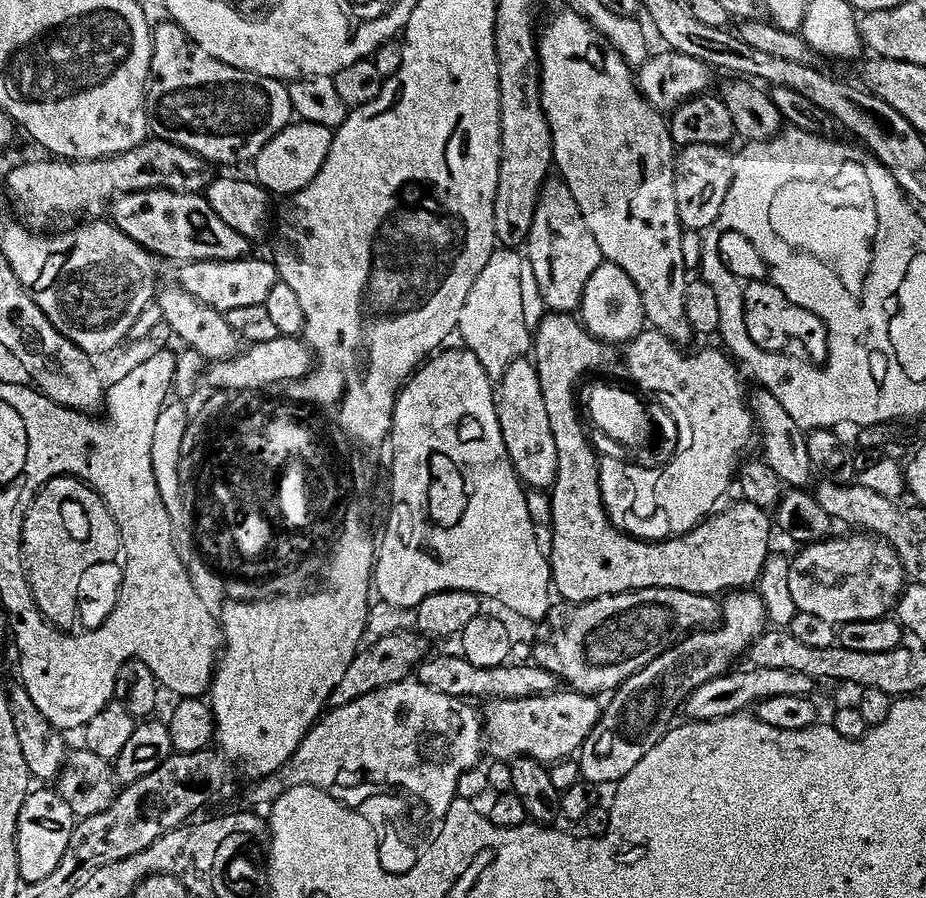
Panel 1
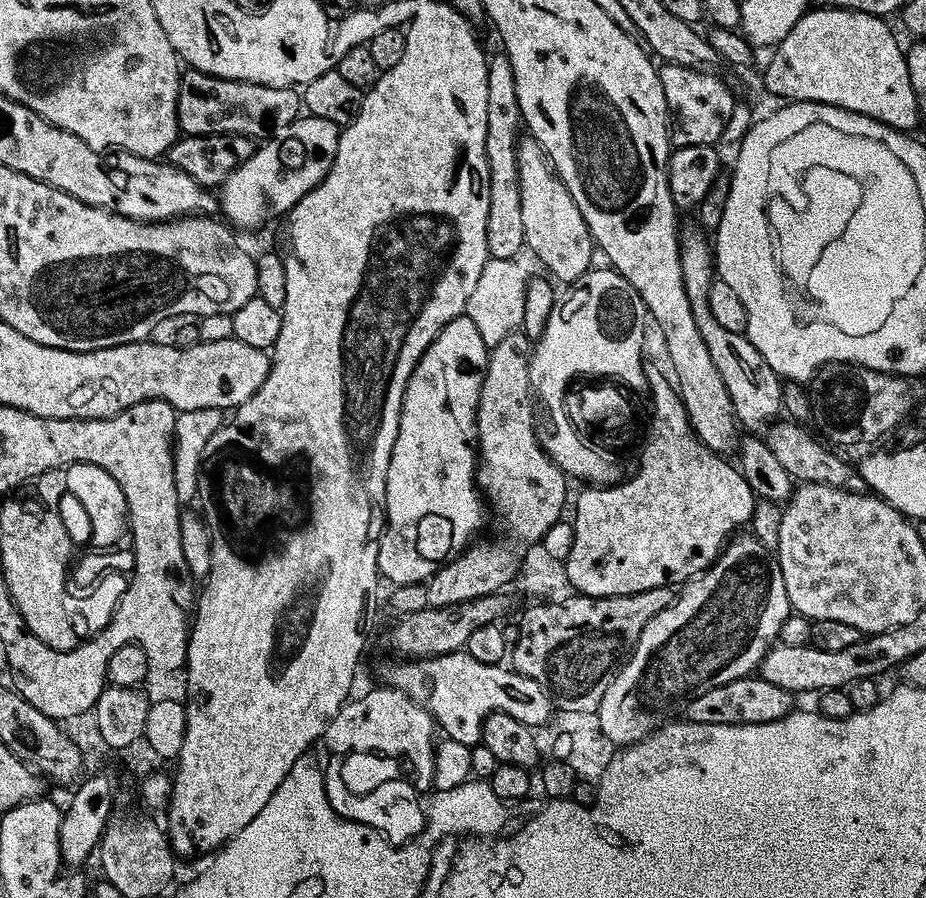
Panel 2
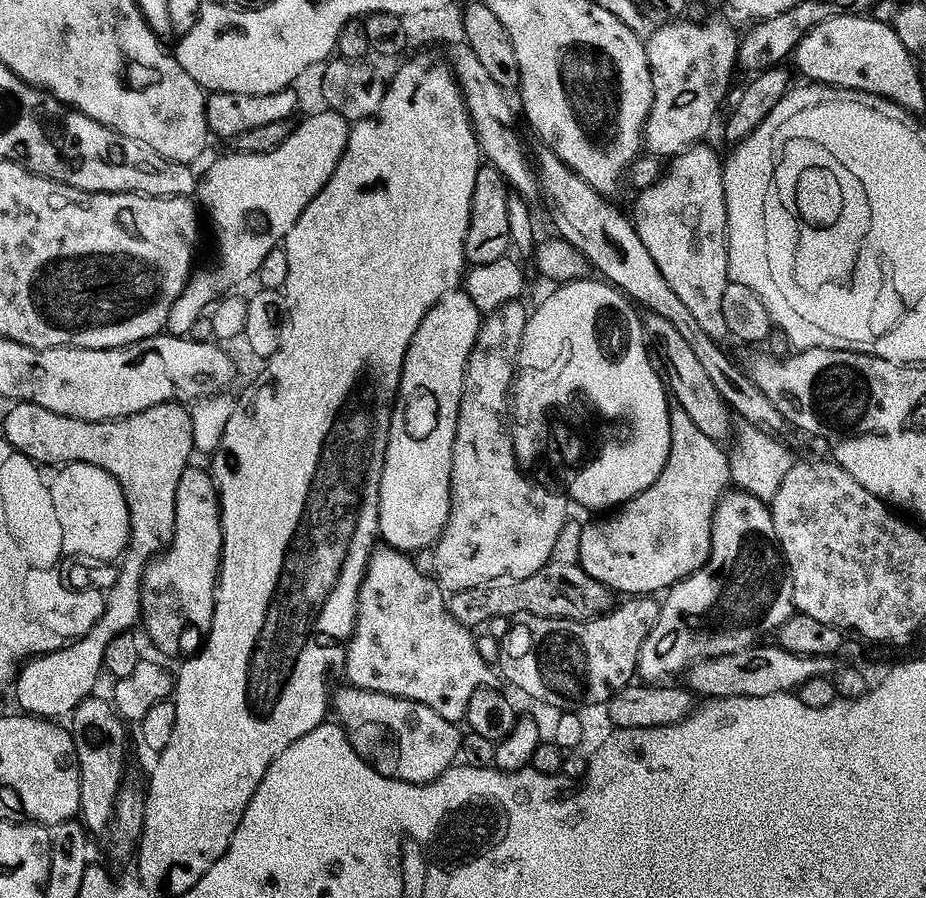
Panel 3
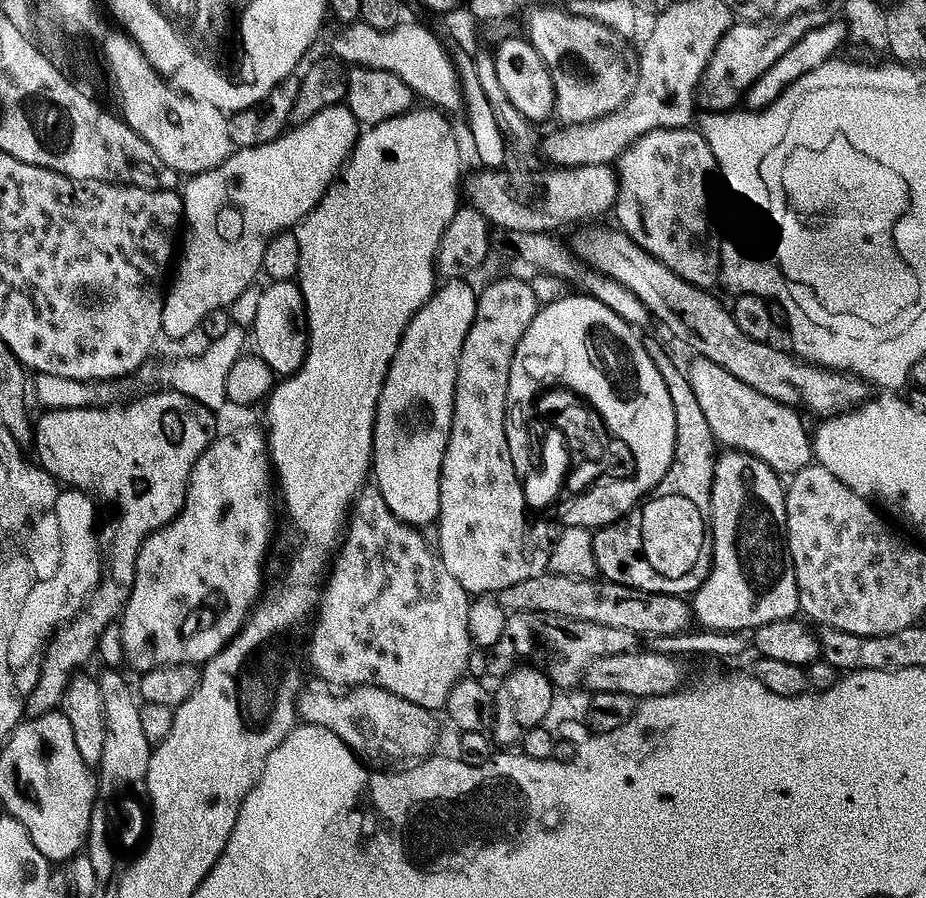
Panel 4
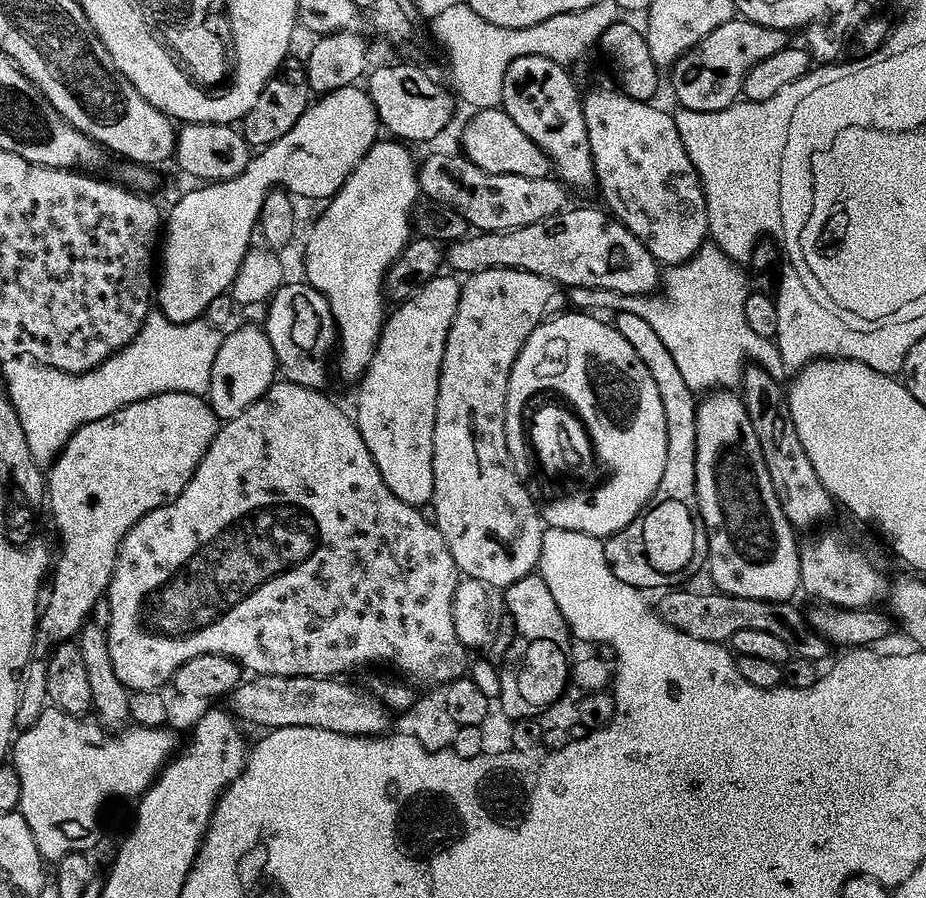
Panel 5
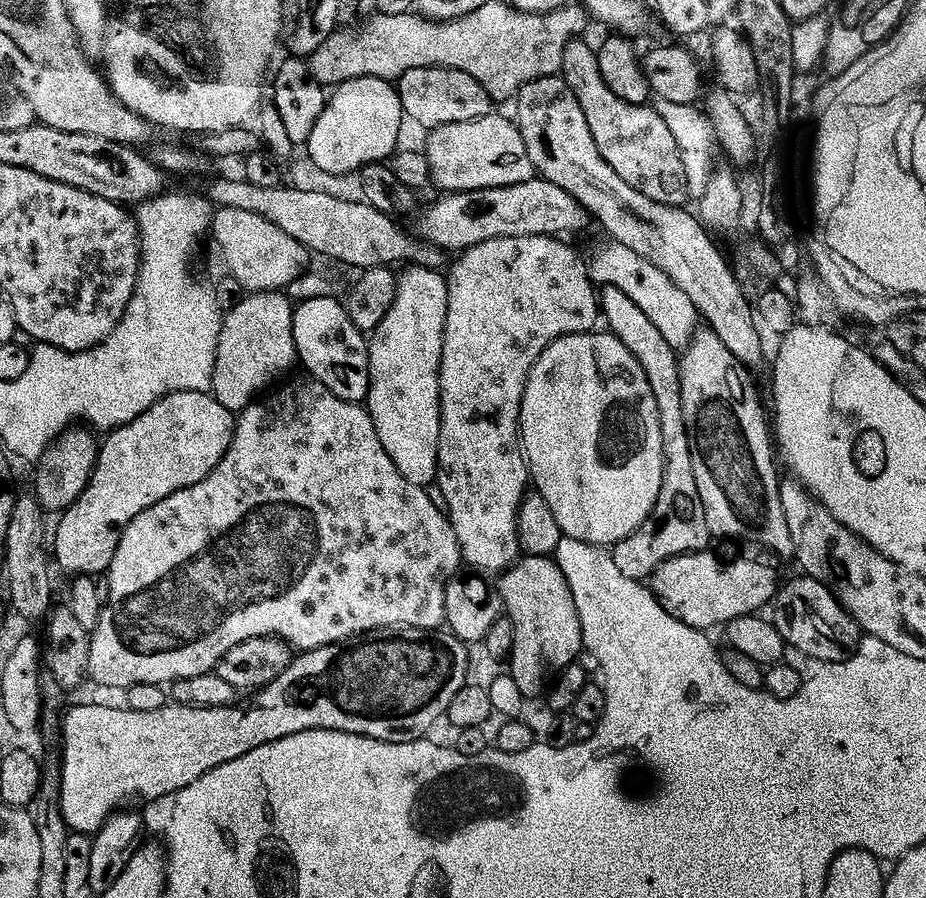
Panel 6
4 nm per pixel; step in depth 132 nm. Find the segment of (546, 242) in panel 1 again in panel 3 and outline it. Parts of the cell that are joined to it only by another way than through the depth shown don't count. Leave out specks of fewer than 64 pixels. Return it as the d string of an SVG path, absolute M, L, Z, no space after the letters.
M468 43L453 44L450 52L453 60L451 63L454 65L460 91L464 93L464 103L468 115L472 118L472 127L476 130L476 140L480 144L483 159L500 171L504 176L504 183L513 193L523 198L531 198L534 194L536 196L541 191L540 182L529 162L527 164L524 161L524 152L520 149L520 136L516 133L518 112L514 104L512 109L512 104L508 101L509 93L502 86L498 86L494 78L490 78L490 73L482 67L482 62L478 62L478 54L474 54Z

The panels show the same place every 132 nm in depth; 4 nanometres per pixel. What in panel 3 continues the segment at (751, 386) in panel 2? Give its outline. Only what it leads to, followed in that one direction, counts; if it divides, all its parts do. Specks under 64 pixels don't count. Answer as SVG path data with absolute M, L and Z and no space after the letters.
M701 142L693 144L691 148L681 152L679 156L671 157L669 166L667 165L666 174L649 188L641 191L636 197L636 216L634 215L634 225L638 238L641 239L642 246L646 246L646 250L650 252L650 257L654 260L658 270L661 271L662 278L670 284L670 288L674 290L678 297L681 298L683 305L694 314L695 321L698 322L702 330L706 330L706 334L714 341L724 342L729 339L728 327L726 326L726 318L722 318L722 294L726 294L726 286L730 282L728 276L728 264L730 265L730 253L728 250L728 211L726 210L726 194L724 193L724 166L721 157L716 157L716 152L712 148L707 148L707 143Z

